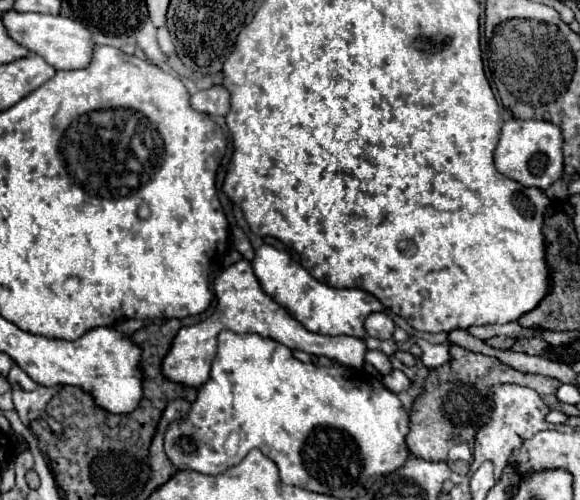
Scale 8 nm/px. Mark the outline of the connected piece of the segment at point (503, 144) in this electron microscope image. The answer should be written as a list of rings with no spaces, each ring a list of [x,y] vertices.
[[[510,118],[502,126],[500,142],[494,150],[494,164],[500,174],[520,182],[522,186],[536,186],[536,188],[550,188],[564,172],[564,158],[562,158],[562,130],[546,120],[518,120]]]

